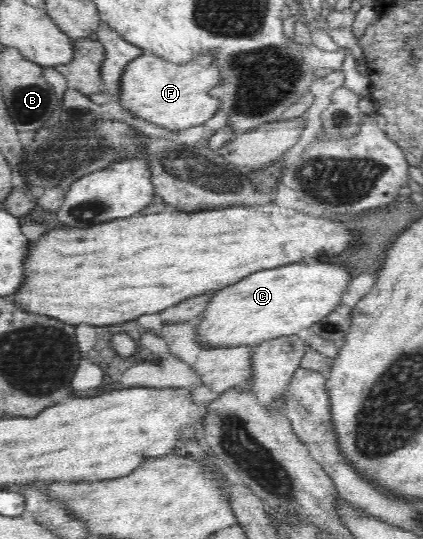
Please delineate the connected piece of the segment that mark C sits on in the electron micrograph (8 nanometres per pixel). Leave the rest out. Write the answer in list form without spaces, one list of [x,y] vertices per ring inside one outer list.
[[[322,261],[288,264],[248,274],[209,298],[197,317],[200,323],[193,331],[193,339],[201,347],[238,348],[296,334],[336,311],[351,281],[346,267]]]

